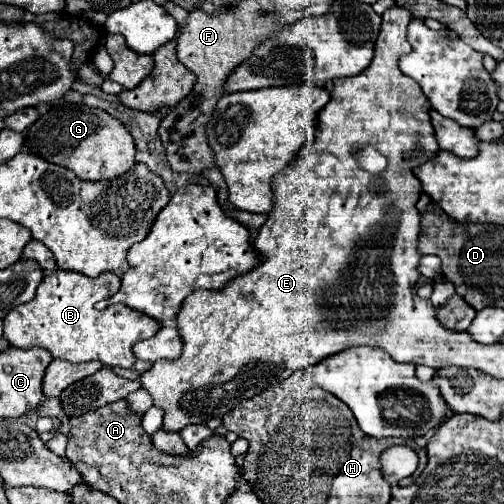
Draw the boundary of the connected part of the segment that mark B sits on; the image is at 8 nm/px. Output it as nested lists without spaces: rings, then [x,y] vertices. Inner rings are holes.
[[[56,269],[48,273],[36,297],[30,303],[24,303],[12,309],[4,319],[4,339],[18,349],[44,347],[52,353],[54,359],[64,359],[70,363],[84,361],[102,361],[106,367],[132,367],[134,353],[132,345],[140,339],[152,337],[160,323],[152,317],[144,317],[128,309],[126,305],[112,305],[104,311],[98,311],[94,305],[120,289],[120,277],[116,273],[100,273],[96,281],[80,273]]]

